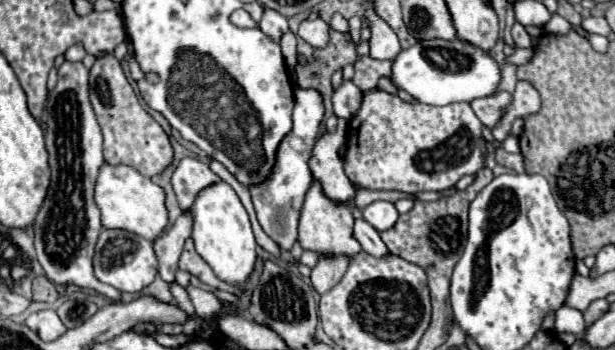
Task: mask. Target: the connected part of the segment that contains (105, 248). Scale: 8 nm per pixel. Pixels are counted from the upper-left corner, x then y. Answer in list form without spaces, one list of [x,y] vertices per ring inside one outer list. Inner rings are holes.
[[[103,230],[99,234],[93,266],[99,282],[111,284],[121,292],[141,292],[157,276],[157,256],[153,252],[153,244],[125,230]]]

